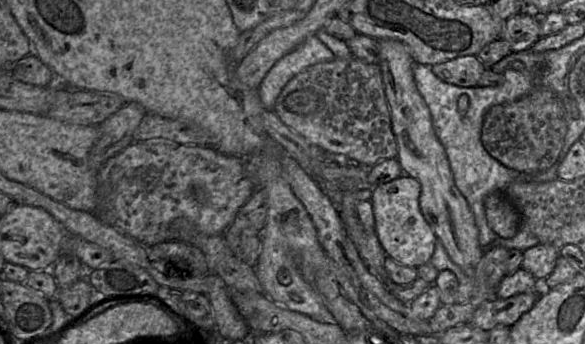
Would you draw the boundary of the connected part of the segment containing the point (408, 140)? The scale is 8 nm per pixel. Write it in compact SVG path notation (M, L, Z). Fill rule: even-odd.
M381 39L378 43L379 66L390 109L392 130L398 145L398 161L406 175L420 182L420 210L437 240L443 244L450 259L473 279L474 284L475 269L485 249L479 243L474 215L455 185L445 149L435 132L429 107L417 89L413 76L415 61L401 41Z

